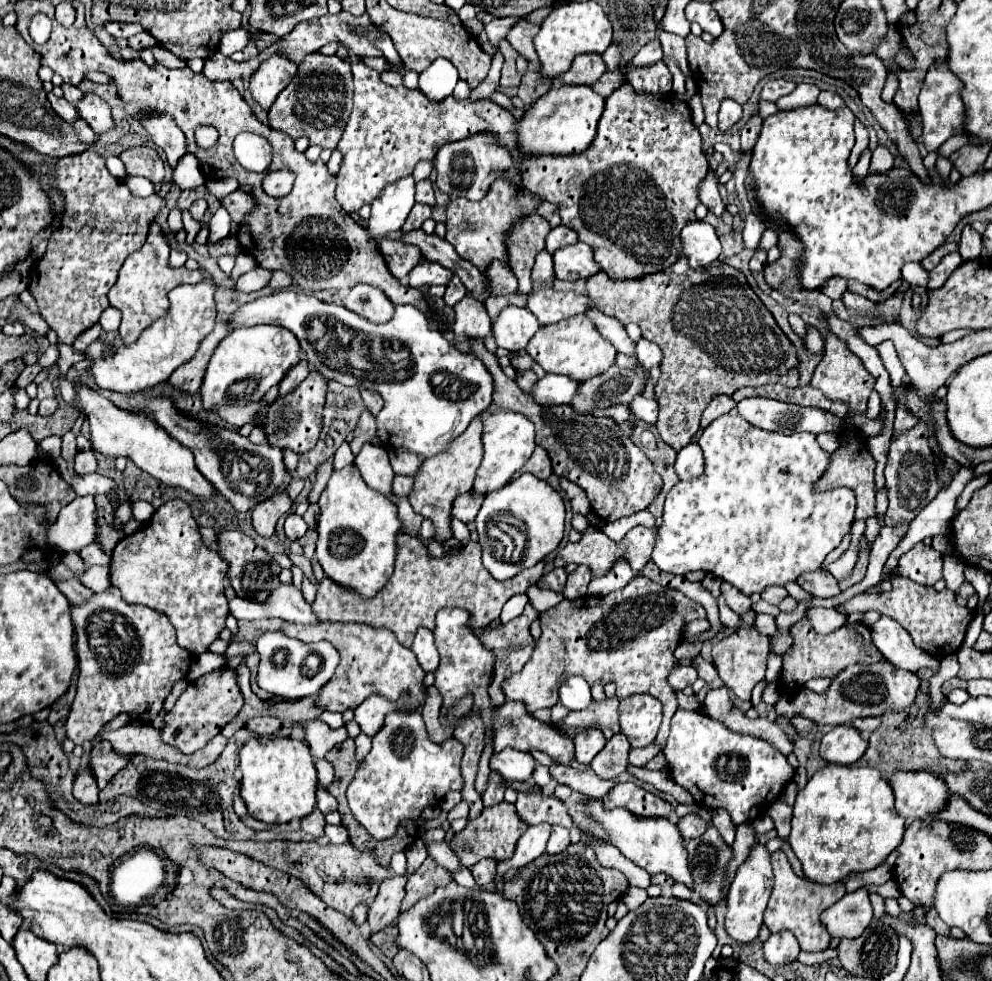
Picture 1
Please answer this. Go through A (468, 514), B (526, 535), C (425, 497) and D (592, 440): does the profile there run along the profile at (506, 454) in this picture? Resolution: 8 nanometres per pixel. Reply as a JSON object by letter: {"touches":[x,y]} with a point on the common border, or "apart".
{"A":{"touches":[477,492]},"B":{"touches":[500,487]},"C":{"touches":[483,451]},"D":{"touches":[522,414]}}

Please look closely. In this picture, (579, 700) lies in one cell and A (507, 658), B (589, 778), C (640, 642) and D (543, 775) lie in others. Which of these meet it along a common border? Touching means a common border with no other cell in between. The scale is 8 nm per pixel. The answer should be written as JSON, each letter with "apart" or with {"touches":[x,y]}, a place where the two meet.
{"A":"apart","B":"apart","C":{"touches":[567,678]},"D":"apart"}

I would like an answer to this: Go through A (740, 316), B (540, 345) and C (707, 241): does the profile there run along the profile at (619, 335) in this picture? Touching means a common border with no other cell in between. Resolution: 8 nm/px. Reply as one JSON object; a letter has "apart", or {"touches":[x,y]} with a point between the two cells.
{"A":{"touches":[608,314]},"B":{"touches":[600,333]},"C":"apart"}

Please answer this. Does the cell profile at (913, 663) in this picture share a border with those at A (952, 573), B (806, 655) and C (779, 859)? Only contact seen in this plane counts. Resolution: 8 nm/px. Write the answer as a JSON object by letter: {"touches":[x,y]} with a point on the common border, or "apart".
{"A":"apart","B":{"touches":[876,646]},"C":"apart"}

